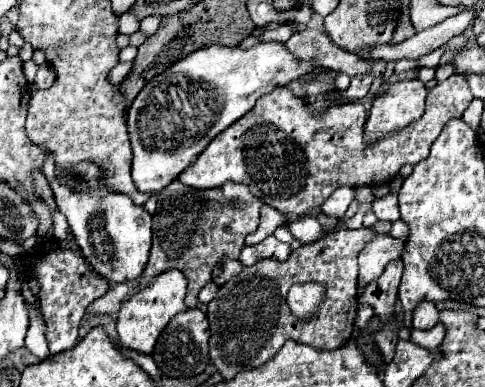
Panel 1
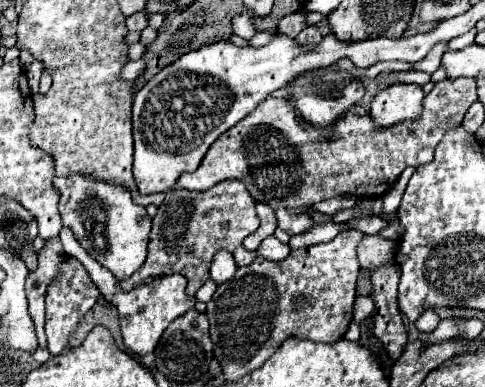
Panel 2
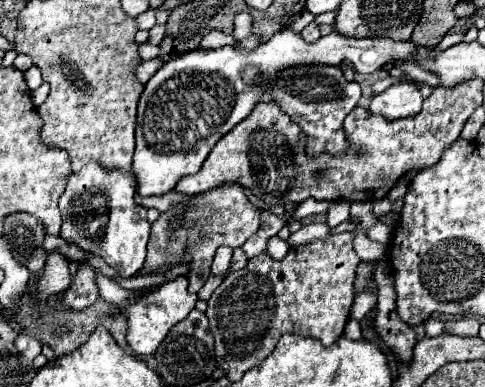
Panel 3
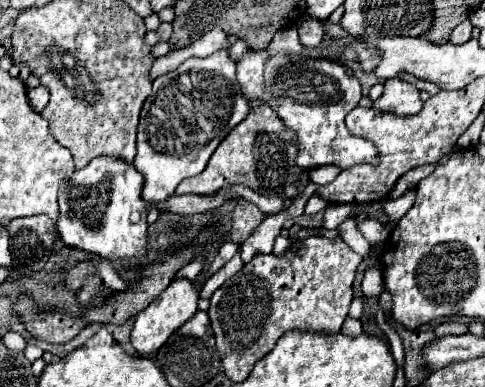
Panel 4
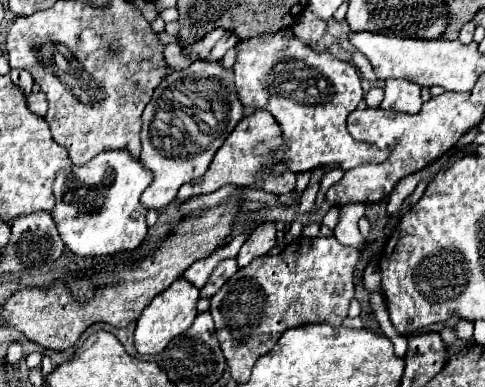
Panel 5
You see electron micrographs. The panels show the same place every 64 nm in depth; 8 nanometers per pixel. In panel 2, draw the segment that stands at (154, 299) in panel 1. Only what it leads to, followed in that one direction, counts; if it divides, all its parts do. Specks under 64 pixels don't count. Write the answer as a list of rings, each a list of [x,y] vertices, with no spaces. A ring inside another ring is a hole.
[[[88,258],[84,262],[84,266],[90,272],[92,282],[100,288],[104,300],[108,300],[110,304],[114,304],[118,308],[120,326],[122,326],[122,338],[124,338],[126,348],[130,352],[134,352],[134,354],[140,354],[140,356],[154,352],[154,348],[156,348],[160,336],[164,334],[164,330],[168,328],[168,324],[172,320],[176,320],[178,316],[186,314],[196,302],[196,298],[192,300],[190,296],[186,296],[186,278],[182,274],[170,274],[170,276],[154,280],[152,284],[136,286],[130,292],[124,292],[118,286],[118,280],[112,276],[112,272],[102,268],[102,264],[98,264],[96,260]]]

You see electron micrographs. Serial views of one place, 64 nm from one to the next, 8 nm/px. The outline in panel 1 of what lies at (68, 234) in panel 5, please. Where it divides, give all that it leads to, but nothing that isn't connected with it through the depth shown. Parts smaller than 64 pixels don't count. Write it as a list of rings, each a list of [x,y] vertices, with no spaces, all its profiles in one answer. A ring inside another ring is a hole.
[[[54,168],[46,172],[46,178],[54,192],[58,210],[68,218],[70,230],[90,264],[114,284],[140,276],[148,262],[152,244],[152,218],[144,206],[136,206],[126,194],[120,192],[108,192],[100,188],[74,192],[66,182],[54,176]]]

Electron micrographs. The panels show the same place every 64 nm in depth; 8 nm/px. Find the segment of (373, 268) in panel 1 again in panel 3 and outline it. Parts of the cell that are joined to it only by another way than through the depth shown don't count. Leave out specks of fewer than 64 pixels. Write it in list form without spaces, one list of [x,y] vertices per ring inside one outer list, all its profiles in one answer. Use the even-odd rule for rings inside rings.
[[[354,230],[352,234],[354,234],[354,250],[364,262],[376,262],[376,260],[386,256],[384,244],[376,244],[376,242],[368,240],[368,236],[364,232],[358,232],[358,230]]]

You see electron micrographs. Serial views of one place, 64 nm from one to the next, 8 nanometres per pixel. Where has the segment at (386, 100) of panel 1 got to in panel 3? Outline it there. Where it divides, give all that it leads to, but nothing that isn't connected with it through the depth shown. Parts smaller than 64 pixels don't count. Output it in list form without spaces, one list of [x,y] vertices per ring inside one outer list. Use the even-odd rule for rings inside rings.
[[[396,82],[372,98],[370,110],[388,120],[416,116],[422,110],[422,94],[416,84]]]

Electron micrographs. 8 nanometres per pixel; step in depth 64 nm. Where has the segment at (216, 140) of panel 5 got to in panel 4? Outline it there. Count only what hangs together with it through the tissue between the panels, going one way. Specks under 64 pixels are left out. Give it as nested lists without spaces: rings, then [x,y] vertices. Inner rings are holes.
[[[218,50],[212,56],[206,58],[188,58],[184,64],[180,64],[174,72],[168,72],[154,80],[152,96],[144,102],[142,114],[140,114],[140,126],[138,126],[138,154],[134,160],[134,166],[138,172],[144,174],[146,184],[142,190],[142,200],[156,204],[168,200],[176,186],[184,178],[198,176],[218,144],[228,136],[228,132],[238,126],[250,110],[248,100],[240,96],[240,86],[236,84],[236,62],[228,56],[226,50]]]

